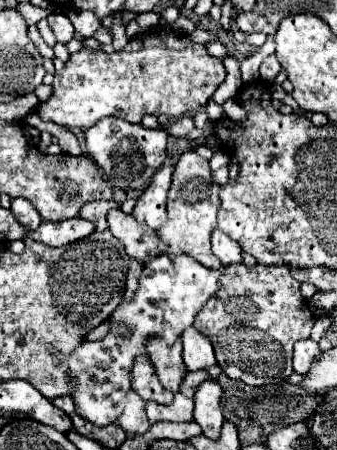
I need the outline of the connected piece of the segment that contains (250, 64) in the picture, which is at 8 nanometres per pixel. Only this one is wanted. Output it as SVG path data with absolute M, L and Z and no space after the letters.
M267 36L267 42L240 64L241 78L244 84L249 84L259 79L259 67L263 59L269 56L269 54L273 54L273 52L275 52L273 36Z

